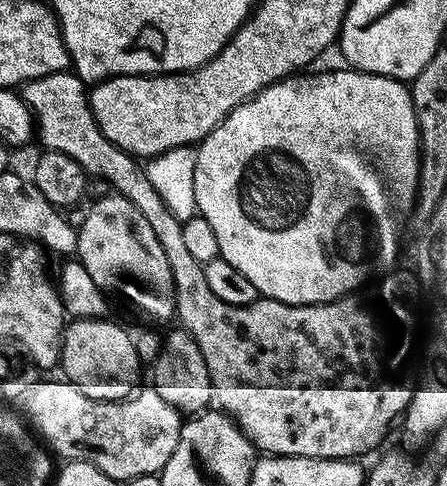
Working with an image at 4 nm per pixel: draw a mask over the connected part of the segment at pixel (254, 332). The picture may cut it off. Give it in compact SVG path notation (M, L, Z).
M71 70L50 73L23 84L22 94L36 120L38 139L44 142L47 150L74 157L74 161L82 165L85 175L105 179L113 192L129 199L138 213L150 221L150 229L154 229L154 237L158 237L158 245L162 245L162 253L166 253L166 261L170 265L176 298L175 318L180 318L179 326L188 331L194 341L198 341L198 349L202 349L202 357L206 357L215 406L224 414L231 415L257 452L268 457L297 455L311 459L355 460L360 457L356 455L374 450L387 437L392 422L395 419L397 422L410 405L414 390L414 383L404 372L412 355L412 330L416 327L416 319L407 303L412 283L414 287L411 270L392 271L376 284L373 282L372 291L364 289L329 303L295 307L282 301L257 297L250 305L230 305L222 301L222 297L214 297L214 293L210 293L203 266L194 261L183 241L180 216L170 213L162 197L154 193L147 170L139 167L133 156L114 145L114 141L102 133L92 112L90 91L84 80Z

